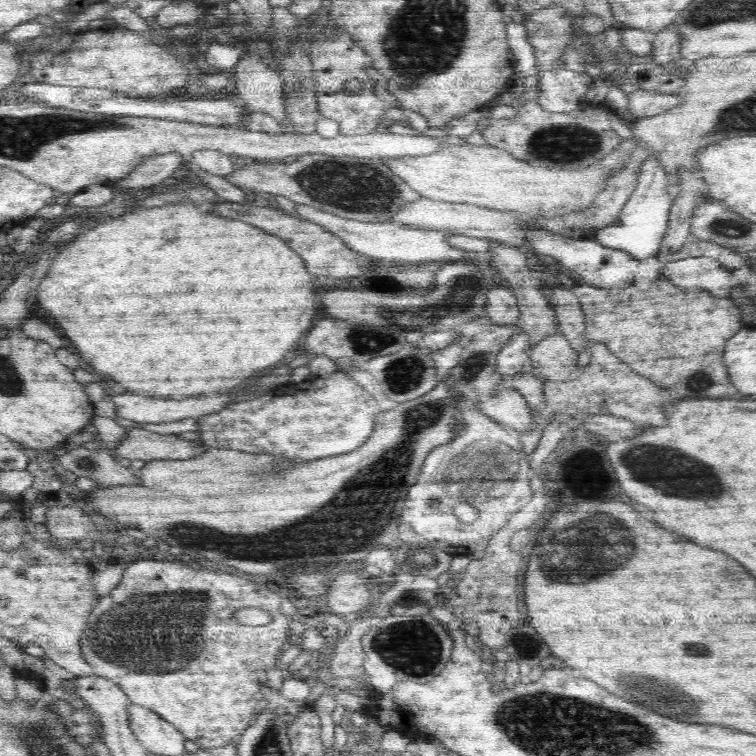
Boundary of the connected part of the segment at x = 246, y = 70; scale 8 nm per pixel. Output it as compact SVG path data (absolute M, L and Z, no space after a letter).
M242 53L240 62L230 73L234 74L232 92L239 101L252 111L270 115L282 125L291 122L284 105L284 81L277 71L272 71L255 54Z

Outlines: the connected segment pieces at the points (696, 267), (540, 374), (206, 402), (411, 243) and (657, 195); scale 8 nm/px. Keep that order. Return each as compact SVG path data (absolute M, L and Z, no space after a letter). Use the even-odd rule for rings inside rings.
M690 256L680 260L670 258L661 274L663 278L673 282L674 286L708 290L716 298L728 297L733 286L731 272L719 260L704 256Z
M552 334L538 341L529 352L528 363L532 370L530 374L535 374L541 380L551 380L552 382L562 382L567 380L568 374L578 370L578 352L570 347L570 343L564 335Z
M133 394L108 396L115 404L115 414L120 421L122 418L133 422L152 423L160 425L163 422L178 422L182 418L202 418L224 410L232 404L232 396L212 396L212 398L188 398L188 400L160 400Z
M297 204L294 206L298 214L305 220L312 221L332 234L339 236L350 250L364 255L374 261L386 262L443 262L465 261L470 253L446 244L446 237L452 234L445 230L424 230L423 228L410 228L399 222L360 222L354 219L345 219L334 214L315 209L308 205Z
M648 156L640 167L637 185L627 203L622 207L620 216L612 224L597 232L594 239L598 241L598 244L627 252L638 261L662 256L662 238L668 230L669 214L678 190L672 185L675 178L675 176L664 173L663 166L658 164L657 158Z

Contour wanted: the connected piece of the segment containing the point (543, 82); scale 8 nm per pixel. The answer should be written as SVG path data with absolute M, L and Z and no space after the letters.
M560 66L540 71L538 103L547 113L570 113L584 103L584 96L594 81L588 73L571 71Z

